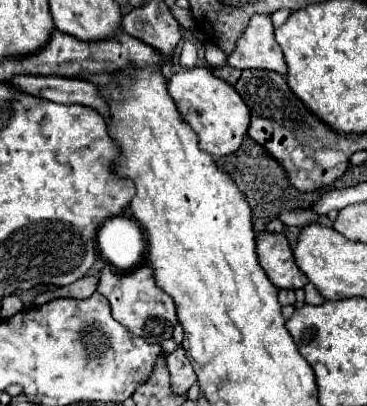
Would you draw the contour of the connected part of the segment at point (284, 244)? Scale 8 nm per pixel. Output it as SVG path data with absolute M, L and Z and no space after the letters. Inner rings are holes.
M261 231L255 237L259 263L277 289L299 289L309 283L295 263L293 249L283 233Z

